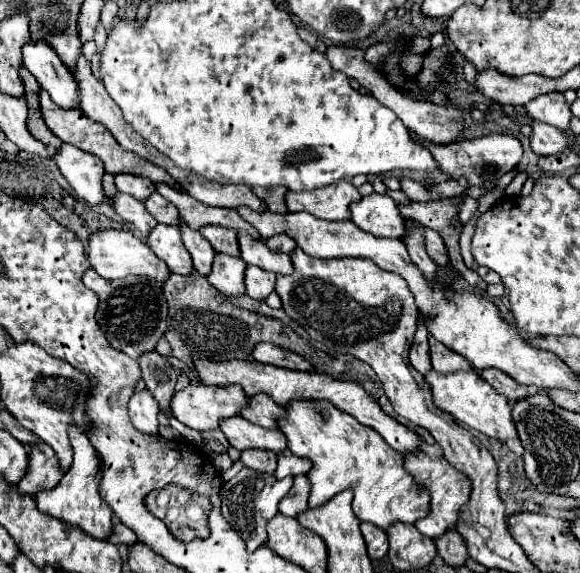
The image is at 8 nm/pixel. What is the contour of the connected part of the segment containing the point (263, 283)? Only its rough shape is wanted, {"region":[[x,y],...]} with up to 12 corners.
{"region":[[249,265],[245,287],[251,299],[265,301],[275,291],[275,275]]}

